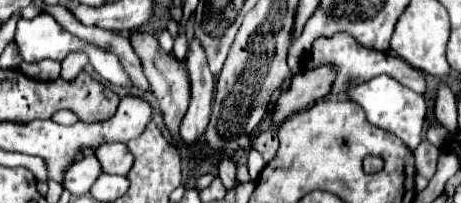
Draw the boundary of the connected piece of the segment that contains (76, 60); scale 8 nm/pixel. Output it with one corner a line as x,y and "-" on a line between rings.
70,53
70,57
66,57
62,61
62,73
60,75
64,79
74,79
78,75
78,71
84,69
86,63
88,63
86,61
86,53

